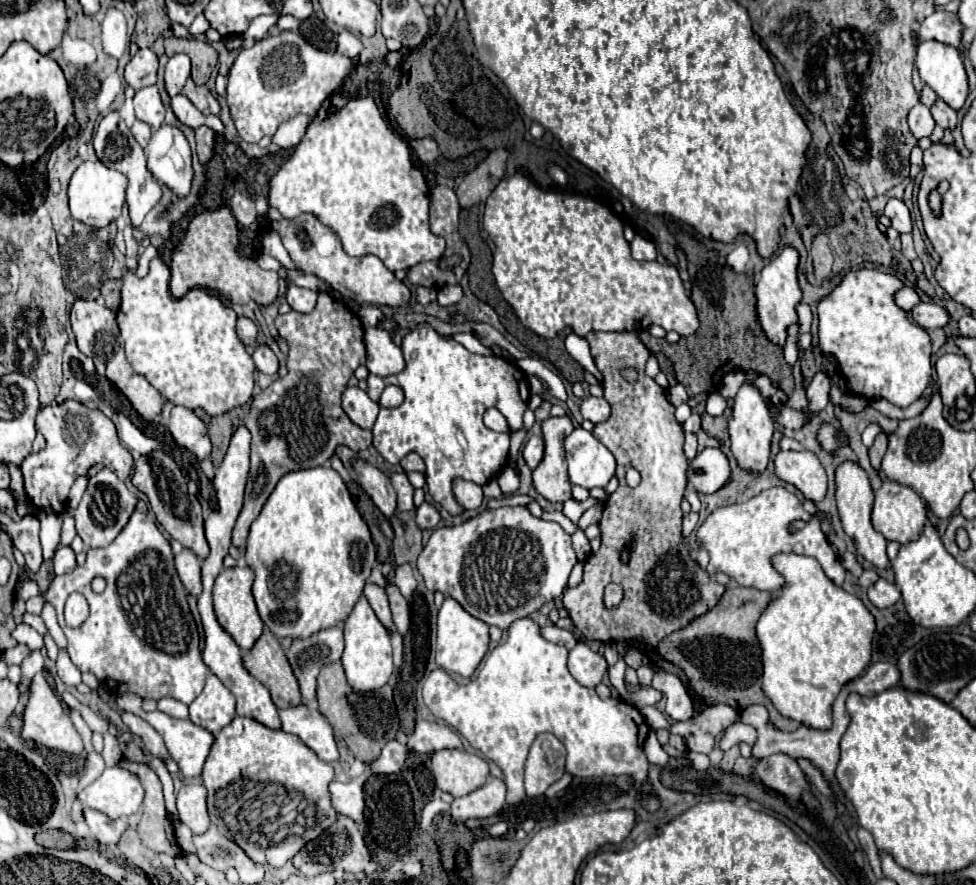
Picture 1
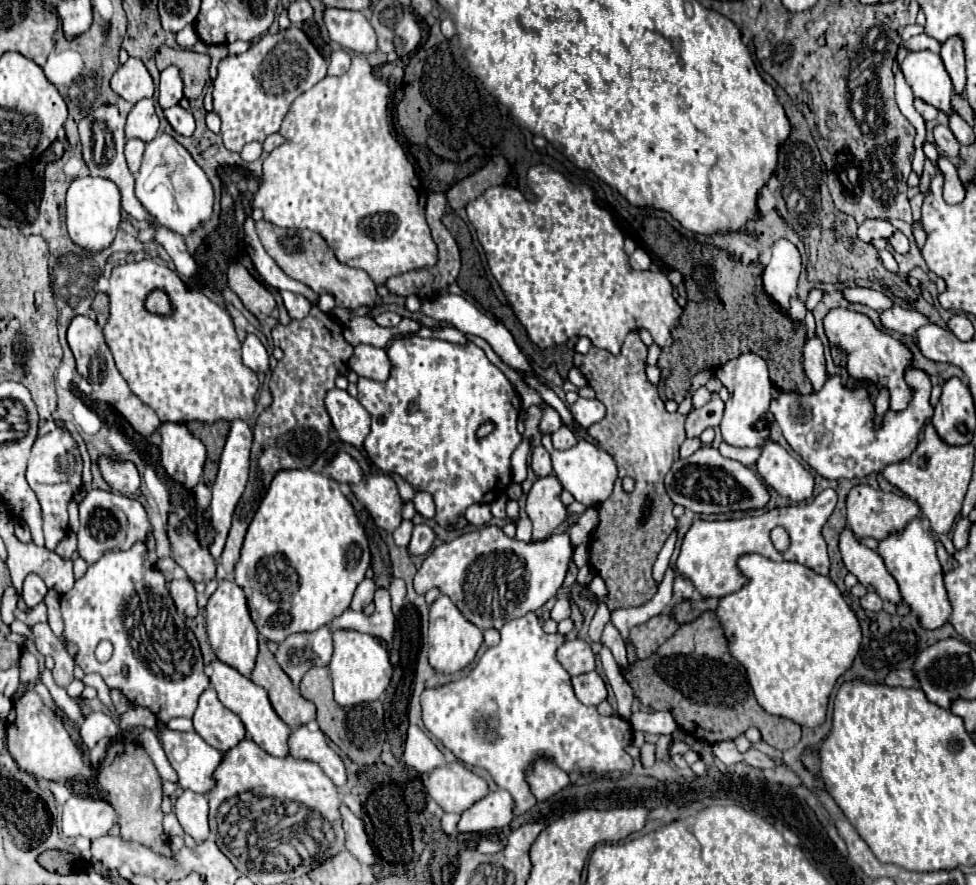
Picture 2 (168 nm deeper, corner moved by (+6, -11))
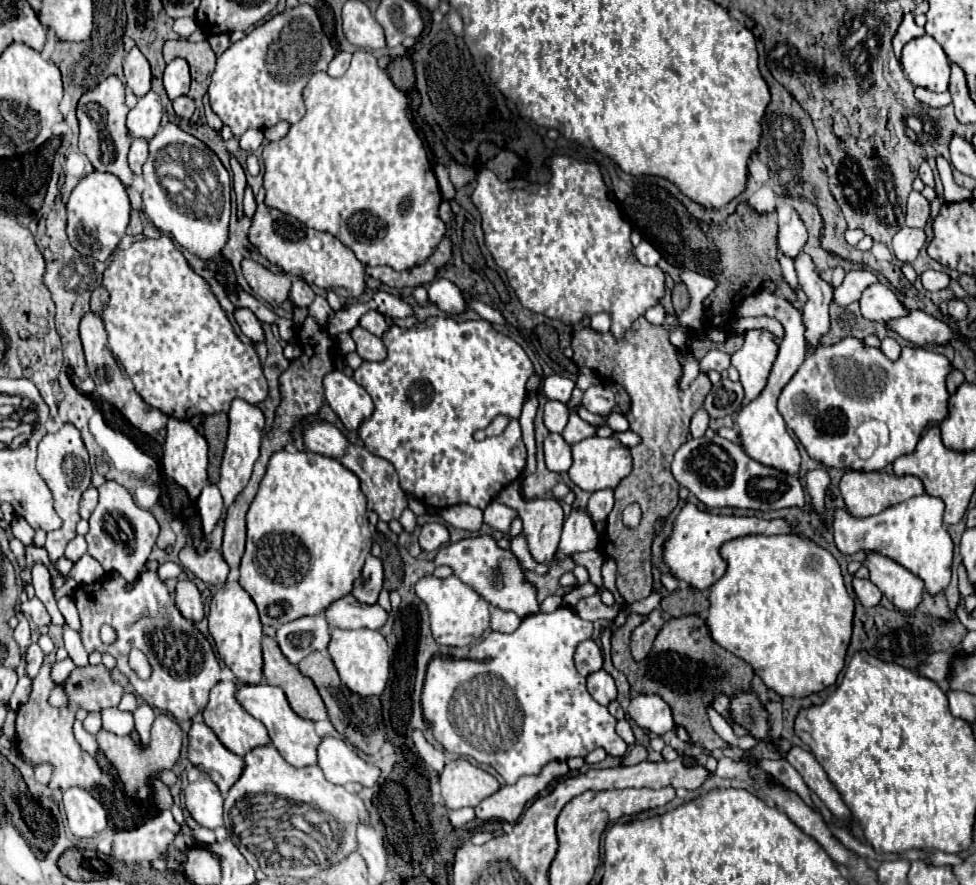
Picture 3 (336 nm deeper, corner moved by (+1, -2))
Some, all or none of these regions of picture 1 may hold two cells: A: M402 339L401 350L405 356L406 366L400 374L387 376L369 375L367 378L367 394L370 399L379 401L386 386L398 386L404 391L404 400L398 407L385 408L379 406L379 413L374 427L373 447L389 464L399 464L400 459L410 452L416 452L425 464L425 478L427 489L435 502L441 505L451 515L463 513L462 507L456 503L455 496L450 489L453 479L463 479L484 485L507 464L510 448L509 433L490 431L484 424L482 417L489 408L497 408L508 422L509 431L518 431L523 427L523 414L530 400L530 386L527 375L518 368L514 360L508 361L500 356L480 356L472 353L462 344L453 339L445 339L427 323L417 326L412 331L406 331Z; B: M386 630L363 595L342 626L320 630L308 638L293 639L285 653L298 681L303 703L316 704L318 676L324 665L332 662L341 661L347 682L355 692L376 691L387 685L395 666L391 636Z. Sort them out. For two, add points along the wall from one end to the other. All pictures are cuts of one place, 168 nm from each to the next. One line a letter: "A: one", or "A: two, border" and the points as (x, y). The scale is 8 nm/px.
A: one
B: two, border (342, 626), (344, 646), (340, 656), (341, 660)

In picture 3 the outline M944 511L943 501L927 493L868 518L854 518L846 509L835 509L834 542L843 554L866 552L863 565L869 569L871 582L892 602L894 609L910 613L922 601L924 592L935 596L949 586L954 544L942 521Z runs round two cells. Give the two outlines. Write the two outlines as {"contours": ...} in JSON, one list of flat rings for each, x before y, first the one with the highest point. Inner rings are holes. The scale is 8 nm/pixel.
{"contours":[[[927,493,904,500,898,506,868,518,854,518,846,509,835,509,834,542,843,554,854,555,860,550,884,554,920,578,924,592,935,596,945,591,952,576,954,544,942,521,944,511,943,501]],[[867,552,864,566,869,569,870,580,878,586,883,595,892,602,894,609,900,610,900,612,910,613,919,605,922,601,924,593,924,584,920,578,909,572,901,564,891,560,891,558,881,554,879,552]]]}

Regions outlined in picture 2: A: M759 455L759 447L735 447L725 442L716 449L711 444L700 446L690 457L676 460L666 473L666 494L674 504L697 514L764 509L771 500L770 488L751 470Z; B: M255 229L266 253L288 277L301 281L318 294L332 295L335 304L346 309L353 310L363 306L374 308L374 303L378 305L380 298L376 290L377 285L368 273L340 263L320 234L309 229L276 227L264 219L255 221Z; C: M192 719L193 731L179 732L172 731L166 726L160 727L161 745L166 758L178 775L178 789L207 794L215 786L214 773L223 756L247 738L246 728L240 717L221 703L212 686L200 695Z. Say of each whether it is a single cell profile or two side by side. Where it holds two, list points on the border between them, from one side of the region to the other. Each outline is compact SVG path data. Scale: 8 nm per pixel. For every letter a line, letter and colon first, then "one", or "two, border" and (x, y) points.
A: two, border (719, 448), (718, 450), (724, 456), (739, 460), (750, 468)
B: one
C: two, border (194, 730), (209, 744), (223, 755)

